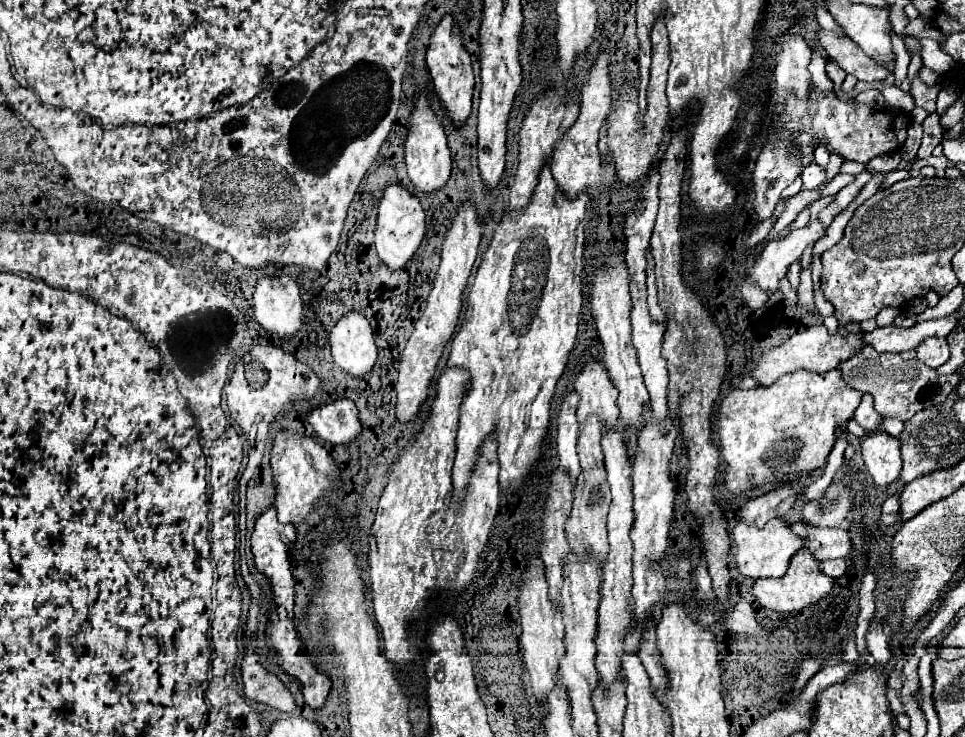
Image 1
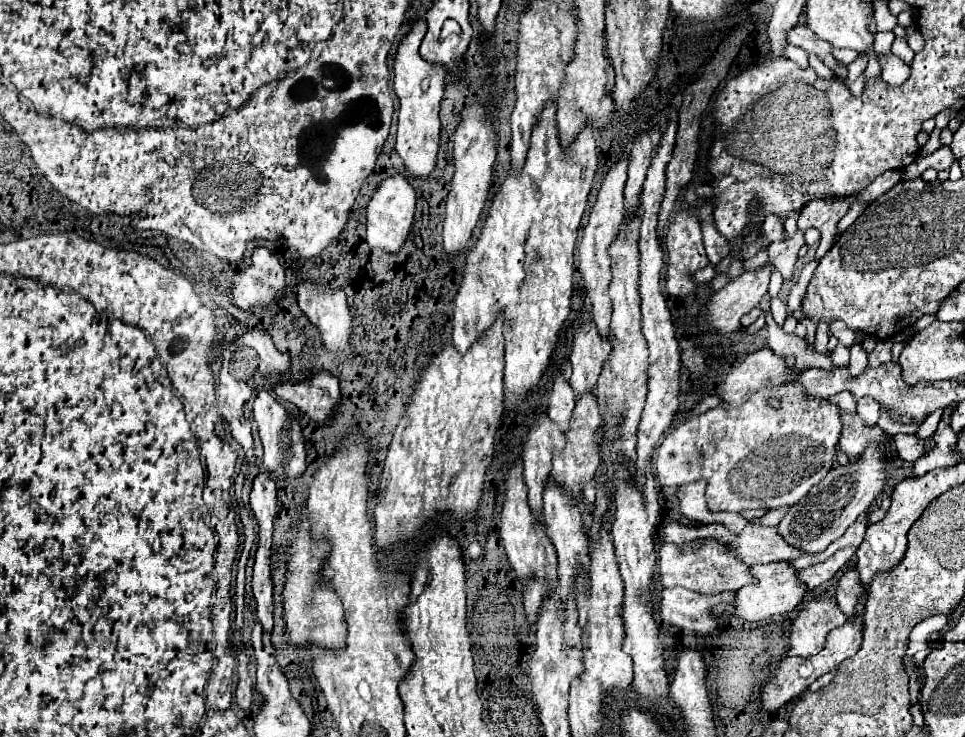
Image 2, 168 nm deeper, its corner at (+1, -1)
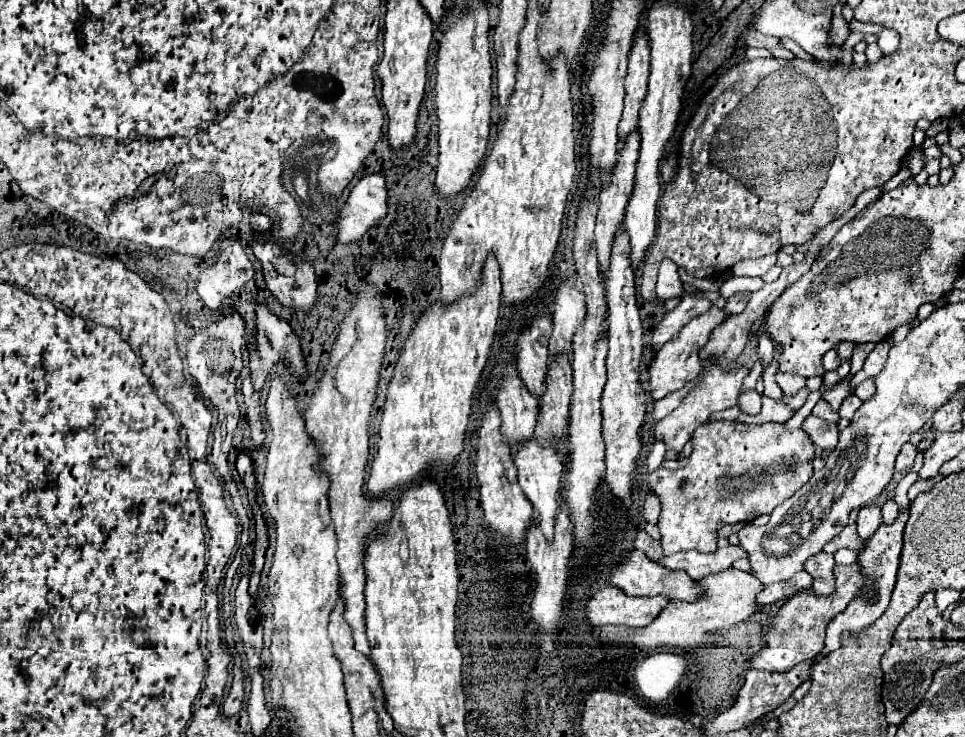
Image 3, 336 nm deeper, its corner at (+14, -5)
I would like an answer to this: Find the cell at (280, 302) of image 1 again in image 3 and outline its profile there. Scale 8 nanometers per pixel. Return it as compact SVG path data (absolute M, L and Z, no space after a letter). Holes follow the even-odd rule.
M225 239L215 265L207 267L197 281L197 291L209 309L219 309L223 299L239 293L255 275L251 259L239 241Z

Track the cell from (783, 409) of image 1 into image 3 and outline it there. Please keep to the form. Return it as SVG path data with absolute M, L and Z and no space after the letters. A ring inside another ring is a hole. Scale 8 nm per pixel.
M711 421L701 427L691 437L693 453L685 467L671 471L659 465L655 471L649 473L649 489L661 499L663 511L659 515L659 531L663 541L663 553L675 555L679 551L701 551L713 553L717 549L715 529L719 523L743 523L753 521L761 513L771 513L779 503L787 501L797 489L803 487L813 475L813 459L815 459L815 445L801 431L787 429L785 423L759 423L747 425L737 421Z

